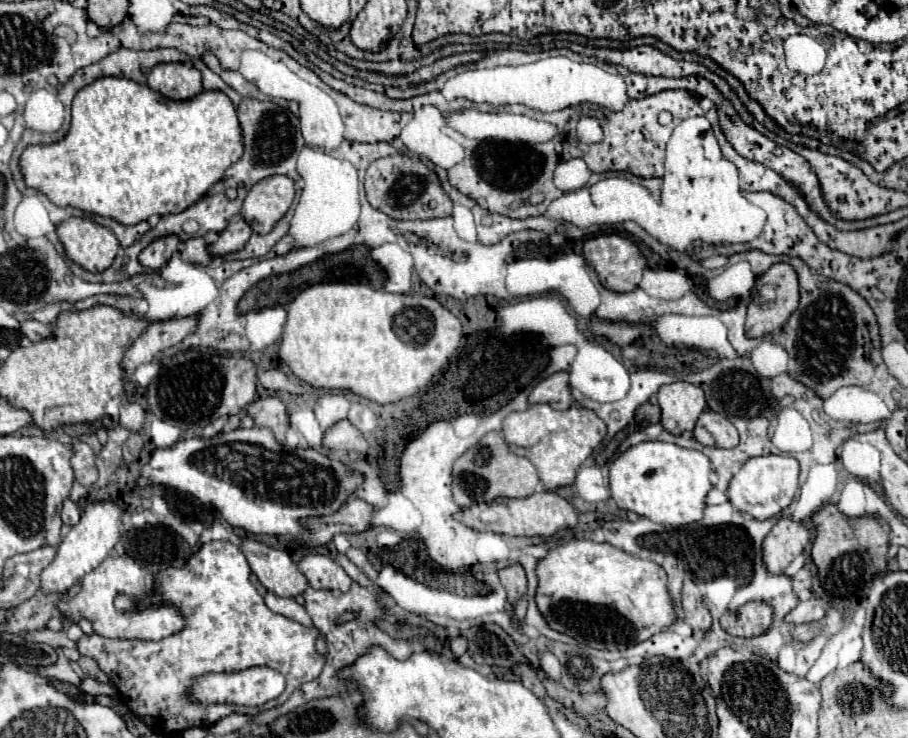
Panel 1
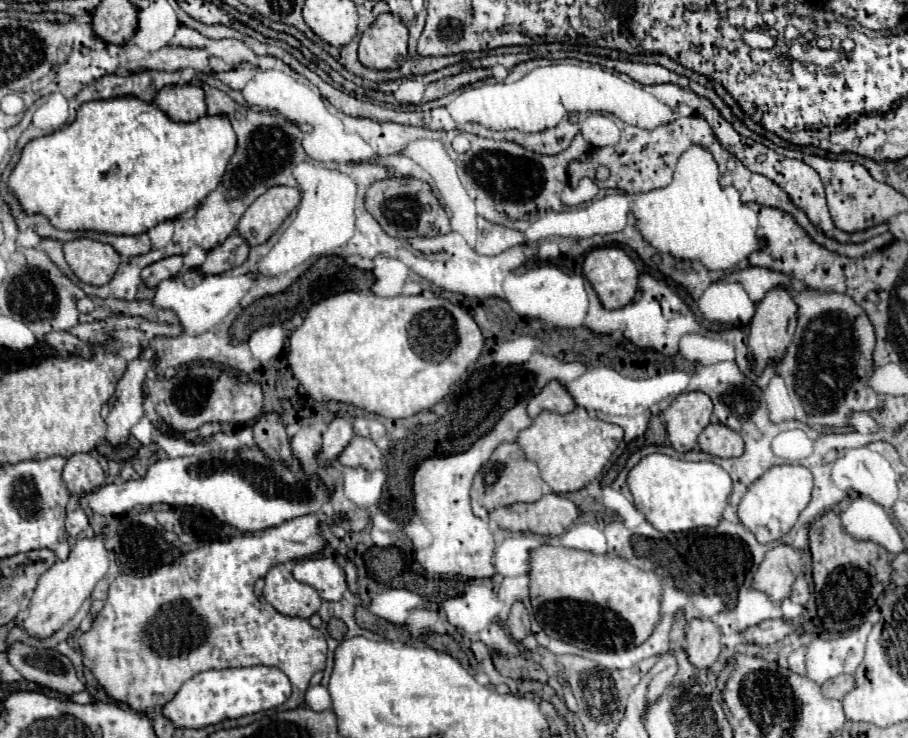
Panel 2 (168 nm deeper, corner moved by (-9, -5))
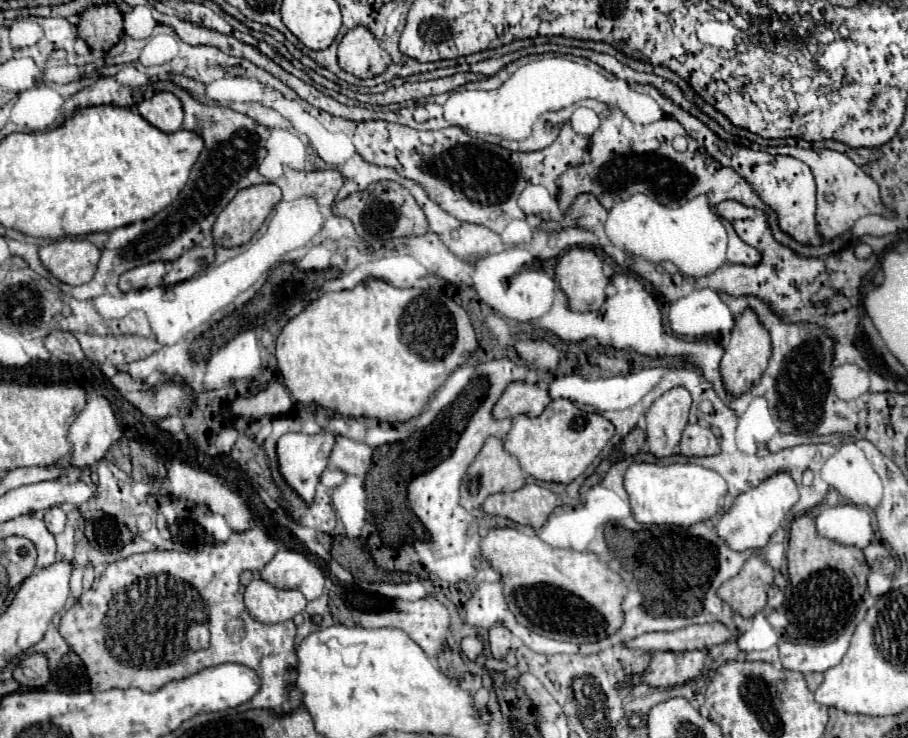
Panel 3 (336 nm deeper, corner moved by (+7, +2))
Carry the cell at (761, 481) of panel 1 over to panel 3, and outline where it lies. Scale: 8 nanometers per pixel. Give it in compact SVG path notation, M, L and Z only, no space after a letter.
M776 473L766 481L762 481L758 487L738 495L734 499L732 509L724 513L724 517L718 521L716 531L732 551L762 549L768 543L768 539L778 531L786 513L796 505L796 501L798 501L798 487L794 479L788 473Z

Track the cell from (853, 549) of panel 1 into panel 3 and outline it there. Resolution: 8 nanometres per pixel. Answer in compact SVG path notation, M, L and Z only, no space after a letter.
M800 515L790 527L788 547L788 575L792 597L788 599L788 627L792 639L828 639L836 635L854 615L856 603L866 591L866 577L870 569L860 549L838 545L820 537L814 519Z

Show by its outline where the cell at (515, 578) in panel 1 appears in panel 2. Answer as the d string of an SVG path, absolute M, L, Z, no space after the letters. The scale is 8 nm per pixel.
M516 600L516 604L512 604L512 610L510 610L510 616L508 616L508 628L510 628L510 634L514 640L524 640L524 636L530 634L530 616L528 616L528 610L524 606L522 600Z

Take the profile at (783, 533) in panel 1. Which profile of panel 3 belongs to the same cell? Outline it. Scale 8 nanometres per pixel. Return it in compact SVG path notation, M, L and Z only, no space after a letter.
M758 555L746 561L742 571L726 581L716 595L742 617L754 617L766 607L766 591L772 585L774 571Z

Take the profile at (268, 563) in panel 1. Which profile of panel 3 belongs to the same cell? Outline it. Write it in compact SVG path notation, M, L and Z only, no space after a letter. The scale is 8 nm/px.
M256 575L244 591L244 605L260 623L284 623L304 611L306 599L296 589L274 589Z

